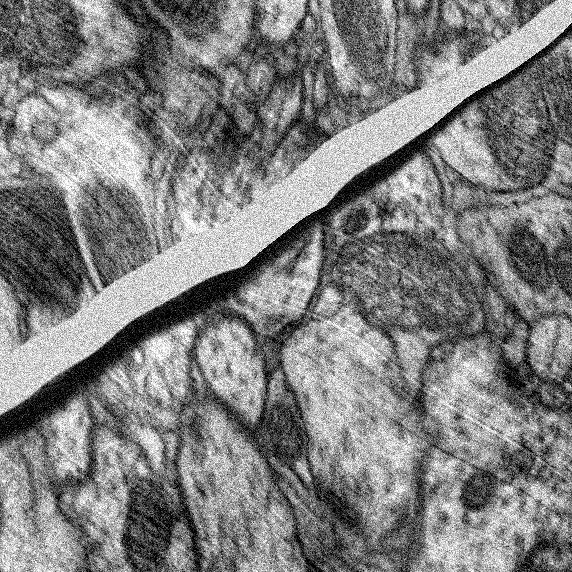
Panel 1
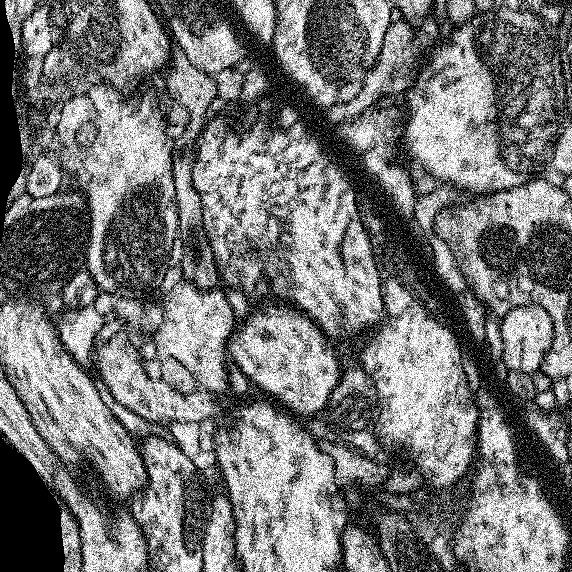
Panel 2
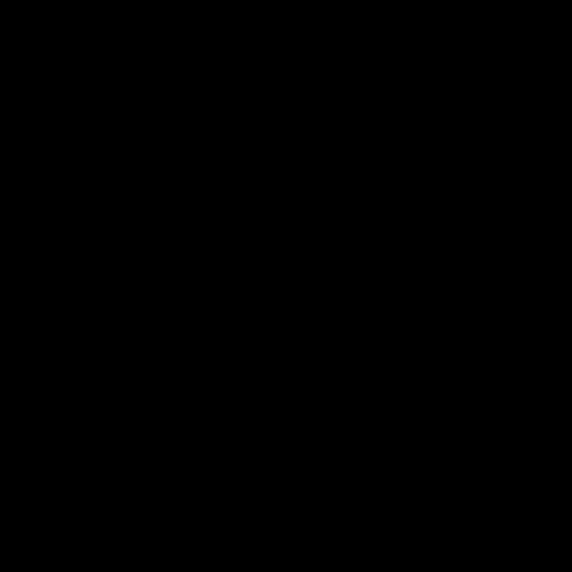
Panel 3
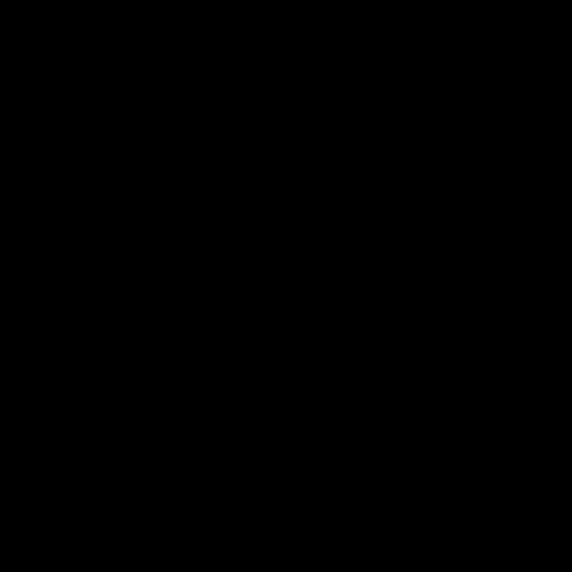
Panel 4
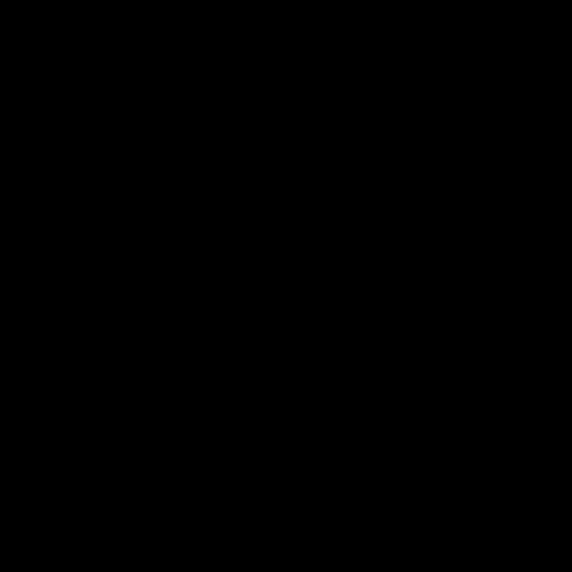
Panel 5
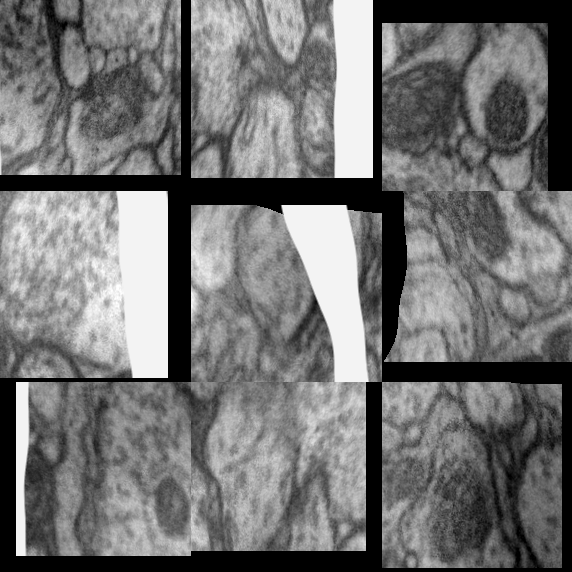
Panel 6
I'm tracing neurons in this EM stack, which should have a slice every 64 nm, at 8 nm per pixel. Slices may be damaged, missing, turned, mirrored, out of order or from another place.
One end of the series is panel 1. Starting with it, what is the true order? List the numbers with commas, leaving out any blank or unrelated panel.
1, 2, 6

